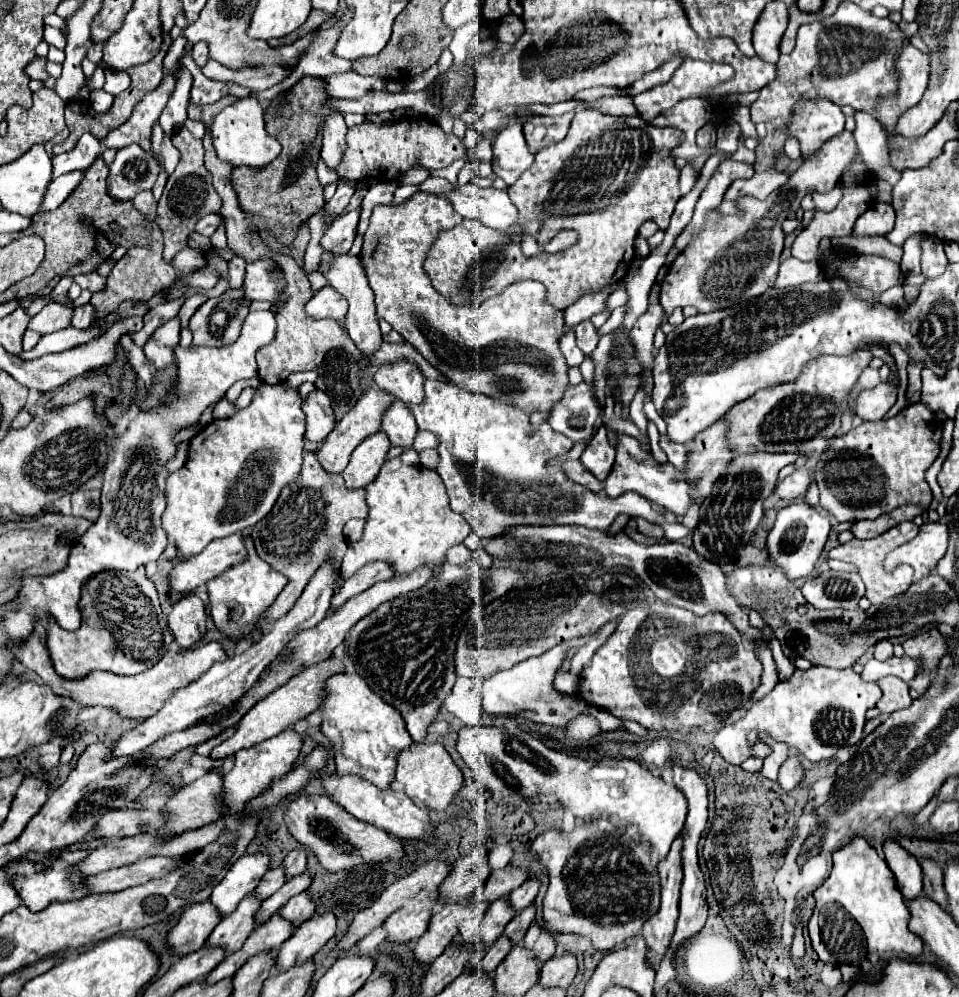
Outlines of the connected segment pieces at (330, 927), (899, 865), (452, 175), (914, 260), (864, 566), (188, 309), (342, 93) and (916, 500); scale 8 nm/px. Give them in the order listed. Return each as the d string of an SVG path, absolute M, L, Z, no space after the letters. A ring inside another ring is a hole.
M314 914L294 934L280 946L276 956L276 968L286 970L294 964L300 964L314 956L332 936L336 934L336 916L334 914Z
M890 838L884 842L882 850L884 850L890 870L896 876L898 890L902 892L902 896L906 900L920 896L922 894L922 868L918 864L918 860L912 858L912 854L906 854L902 850L902 846Z
M468 154L464 156L464 158L460 158L460 160L456 160L454 164L450 164L450 166L446 166L446 168L440 168L440 170L434 170L434 172L430 172L432 176L440 176L440 178L444 178L444 180L448 180L448 182L452 182L452 184L456 184L456 176L458 176L458 170L468 162L470 158L468 158Z
M916 234L905 241L904 255L902 256L902 264L900 264L904 276L912 276L912 274L920 272L921 242L924 238L926 238L924 234Z
M902 522L894 528L890 528L888 532L876 536L876 538L870 538L870 540L858 540L858 538L852 538L850 542L846 544L838 544L834 550L828 552L828 558L838 558L838 560L844 560L844 562L850 562L858 568L858 574L862 578L862 582L866 584L866 598L870 600L870 604L882 604L884 600L896 596L896 594L902 594L904 590L908 590L908 586L914 582L914 572L910 566L900 566L894 574L886 574L884 572L884 558L888 552L892 552L894 548L910 542L914 536L918 534L918 526L914 522Z
M192 296L192 298L188 298L188 300L182 304L180 312L178 312L178 318L180 318L180 322L182 322L182 324L188 324L190 316L194 314L194 310L196 310L198 306L202 306L206 300L208 300L206 296Z
M344 72L322 78L326 84L326 92L332 98L362 98L372 90L384 90L386 80L374 76L360 76L356 72Z
M922 402L906 406L892 418L880 422L866 422L842 436L836 436L834 442L820 456L818 464L814 466L814 476L818 470L820 508L824 508L834 518L834 522L852 522L862 518L876 520L882 514L888 514L904 504L918 504L924 506L924 510L928 510L932 502L932 490L924 480L924 472L940 452L940 438L942 422Z

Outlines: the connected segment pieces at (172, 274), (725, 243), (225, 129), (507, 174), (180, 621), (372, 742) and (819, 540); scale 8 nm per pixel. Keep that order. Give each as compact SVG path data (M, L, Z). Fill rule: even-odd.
M135 246L129 249L118 262L116 266L112 268L112 274L108 276L108 290L102 294L94 294L90 298L90 304L94 306L96 310L96 318L102 318L102 316L108 316L112 312L118 310L118 306L124 302L124 300L140 300L140 302L146 302L150 300L156 292L160 292L162 288L168 288L174 284L176 280L176 270L166 264L162 260L162 246L154 246L154 252L144 252L145 249Z
M842 132L826 142L812 160L802 162L796 174L792 174L790 180L766 200L742 198L740 208L744 210L744 216L718 216L718 212L712 210L704 228L692 236L690 244L674 260L662 282L660 304L664 308L664 316L668 318L674 308L684 308L688 304L696 306L698 312L730 308L772 288L778 274L784 244L782 222L788 216L788 208L800 208L800 200L806 194L832 190L856 156L858 146L852 132Z
M240 98L236 104L226 106L208 126L212 134L212 146L220 160L230 166L248 166L248 168L264 168L280 154L280 142L264 130L264 110L256 98Z
M510 124L500 130L494 142L494 174L500 176L508 186L512 186L524 170L528 170L534 162L534 154L528 150L528 144L522 134L520 124Z
M188 594L188 598L180 598L172 606L172 612L168 614L168 626L176 642L182 648L190 648L206 632L204 602L196 594Z
M348 672L332 674L326 680L320 710L320 730L334 748L338 774L356 774L376 784L378 788L388 788L394 780L398 752L412 744L400 712L394 706L388 706L378 694L374 694L358 674Z
M806 502L788 504L786 508L782 508L778 512L774 528L768 534L770 560L774 560L776 566L786 570L790 580L806 578L806 576L812 574L812 570L816 566L816 560L820 558L820 554L824 550L824 544L828 540L828 532L830 532L830 518L822 516L818 512L818 508L814 508Z

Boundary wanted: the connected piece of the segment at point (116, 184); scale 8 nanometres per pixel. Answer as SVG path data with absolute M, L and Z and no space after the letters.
M136 144L124 146L108 166L108 194L114 200L132 200L138 192L150 190L158 174L160 162L152 152Z

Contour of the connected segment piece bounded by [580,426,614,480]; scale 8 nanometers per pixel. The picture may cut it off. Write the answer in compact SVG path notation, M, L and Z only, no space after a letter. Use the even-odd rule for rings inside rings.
M604 426L596 432L596 436L592 438L590 446L584 450L580 460L598 480L606 480L614 464L614 448L608 442L608 434Z

